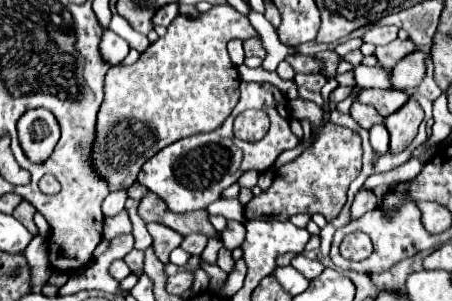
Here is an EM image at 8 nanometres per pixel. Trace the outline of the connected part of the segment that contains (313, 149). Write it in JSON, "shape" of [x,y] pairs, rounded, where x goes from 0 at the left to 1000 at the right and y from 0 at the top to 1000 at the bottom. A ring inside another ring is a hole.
{"shape":[[[648,329],[639,336],[639,362],[648,389],[684,395],[688,442],[701,462],[692,462],[692,475],[657,528],[639,535],[608,575],[608,601],[591,635],[546,674],[542,728],[635,728],[657,708],[710,708],[723,734],[732,734],[750,714],[768,668],[772,608],[799,568],[799,455],[768,422],[750,422],[728,402],[719,409],[715,362],[692,336]]]}

